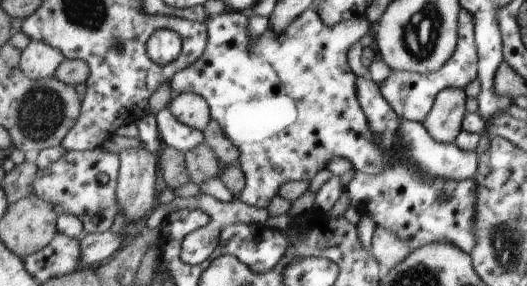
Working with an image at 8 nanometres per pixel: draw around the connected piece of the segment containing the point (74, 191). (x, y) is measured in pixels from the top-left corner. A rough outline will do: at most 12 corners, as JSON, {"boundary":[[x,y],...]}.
{"boundary":[[97,147],[39,170],[34,191],[109,231],[119,159]]}

